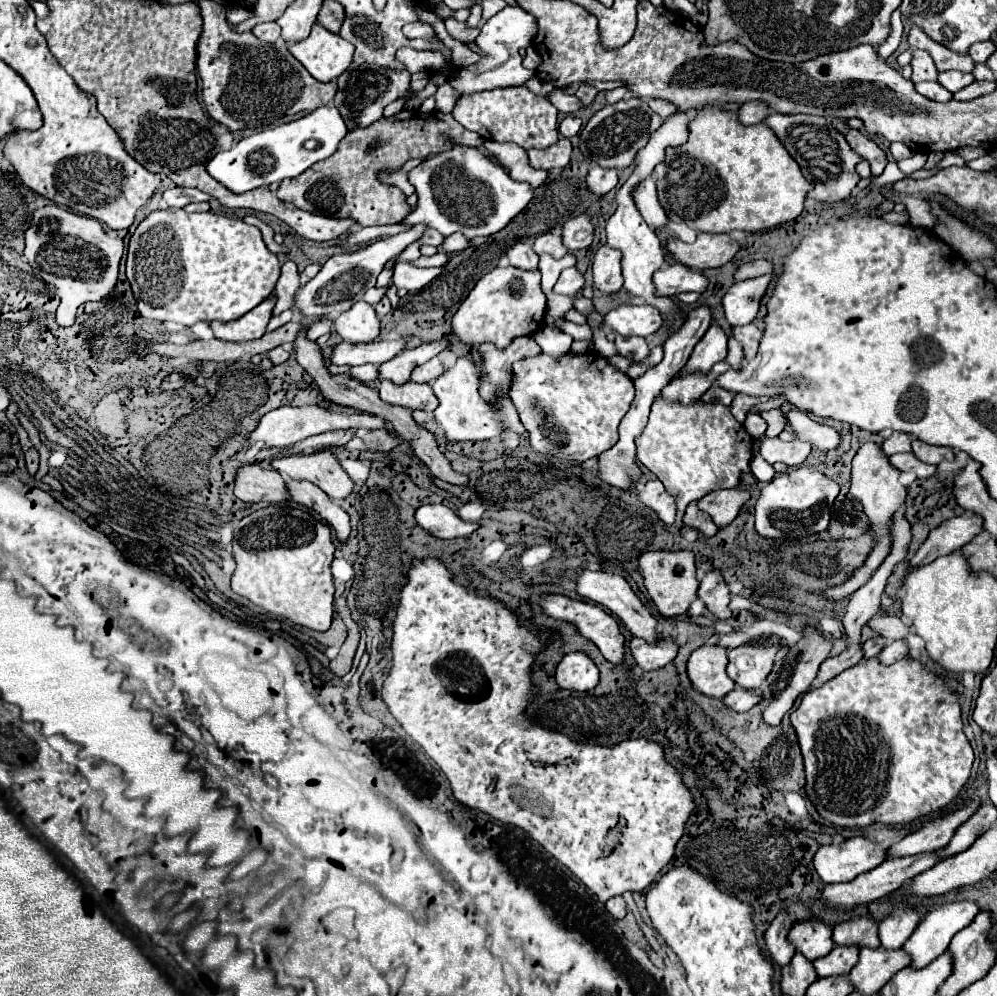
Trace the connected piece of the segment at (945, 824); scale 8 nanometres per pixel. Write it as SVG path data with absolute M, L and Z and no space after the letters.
M977 796L973 798L973 802L967 808L961 808L941 820L933 820L933 822L925 824L921 830L905 836L903 840L899 840L891 848L887 848L887 858L915 856L915 854L935 852L935 850L943 848L943 844L947 844L947 840L951 838L951 832L955 832L955 828L959 824L963 824L963 820L967 820L967 816L971 816L971 812L975 812L975 804L979 804Z

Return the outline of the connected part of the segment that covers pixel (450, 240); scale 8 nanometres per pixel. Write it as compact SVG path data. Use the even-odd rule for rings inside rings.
M451 234L451 236L447 236L447 238L443 238L443 250L445 252L459 252L459 250L463 250L463 248L467 248L469 246L469 240L467 238L463 238L463 234Z

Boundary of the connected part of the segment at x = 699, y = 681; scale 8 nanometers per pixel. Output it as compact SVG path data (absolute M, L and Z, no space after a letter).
M703 644L691 652L687 660L687 676L691 686L709 698L723 698L735 688L731 678L725 674L725 668L727 652L723 652L723 648L715 648L715 644Z

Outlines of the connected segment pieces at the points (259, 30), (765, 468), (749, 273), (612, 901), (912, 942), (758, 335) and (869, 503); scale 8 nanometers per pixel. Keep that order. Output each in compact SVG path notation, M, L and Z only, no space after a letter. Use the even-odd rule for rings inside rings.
M265 22L265 24L257 24L253 28L253 34L261 40L261 42L275 42L279 38L279 24L277 22Z
M753 440L753 458L751 458L749 466L751 466L751 472L755 474L755 478L757 478L759 482L771 482L773 476L775 476L775 470L773 470L771 464L767 464L767 462L761 458L761 454L759 454L759 444L761 444L759 440Z
M755 260L755 262L747 262L747 264L739 266L739 270L735 272L735 280L757 278L757 276L763 276L769 272L773 272L773 264L769 260Z
M615 896L615 898L609 898L605 902L605 908L609 914L613 914L615 918L623 918L625 916L625 900L623 896Z
M953 902L931 910L903 944L905 954L911 958L909 968L925 968L939 958L947 950L953 934L971 924L977 912L979 908L973 902Z
M747 324L747 326L739 326L739 328L733 328L733 336L737 342L743 344L743 350L745 350L745 358L751 360L755 354L757 354L757 348L759 348L759 340L763 338L763 332L755 326L755 324Z
M865 442L857 450L857 456L853 458L853 464L851 464L851 488L849 488L849 492L851 492L853 498L857 498L863 504L863 510L865 510L865 514L871 520L871 530L875 532L875 540L877 542L875 542L875 548L871 550L869 558L865 560L863 568L859 572L855 572L845 584L835 586L835 588L827 588L827 592L825 592L827 598L841 600L841 598L853 594L859 586L863 586L867 582L867 576L871 576L871 572L875 570L875 566L879 566L883 562L883 558L889 554L889 546L891 546L889 522L891 522L891 516L895 514L895 510L905 502L905 496L907 496L907 488L899 482L899 476L901 476L901 472L891 466L889 456L883 454L883 450L881 450L879 444Z

